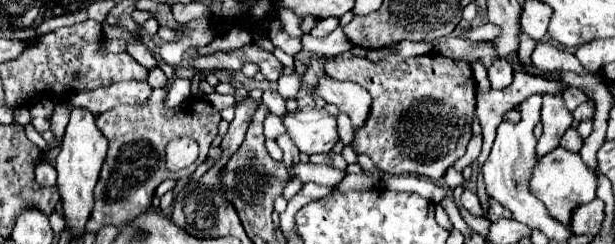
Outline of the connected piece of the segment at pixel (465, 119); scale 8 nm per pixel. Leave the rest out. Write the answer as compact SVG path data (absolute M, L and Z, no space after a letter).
M349 51L331 59L325 59L323 71L327 77L343 79L343 81L353 81L365 87L371 97L371 113L363 129L355 133L353 149L357 153L365 153L371 157L377 169L391 173L391 175L401 175L401 173L415 173L415 175L425 175L431 179L441 179L445 171L465 155L467 143L471 139L471 123L473 123L473 111L475 111L475 81L473 81L473 69L467 61L457 61L443 57L441 53L433 51L421 57L385 57L379 63L373 63L369 59L361 59L351 55Z

